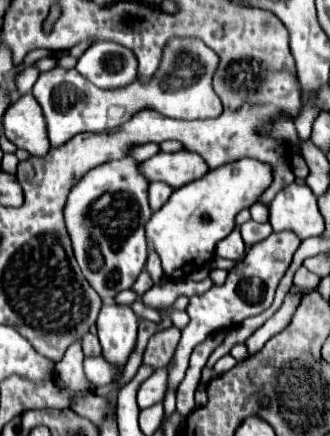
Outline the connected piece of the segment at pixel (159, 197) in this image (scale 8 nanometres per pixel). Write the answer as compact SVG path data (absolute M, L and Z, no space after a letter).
M154 181L154 183L150 183L148 195L150 195L150 207L154 211L158 211L168 201L168 197L172 195L172 189L170 189L170 185L166 185L162 181Z

